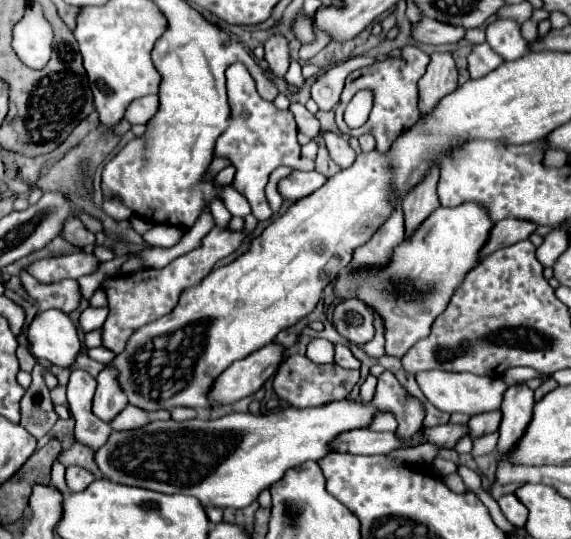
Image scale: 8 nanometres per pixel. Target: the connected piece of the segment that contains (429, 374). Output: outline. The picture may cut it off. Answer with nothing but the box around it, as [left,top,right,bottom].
[416,371,508,415]

